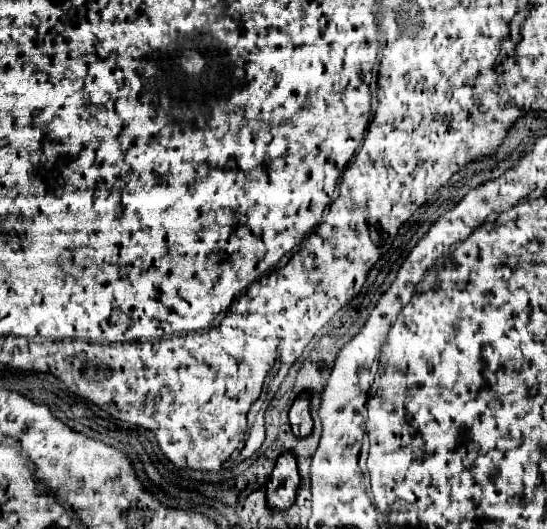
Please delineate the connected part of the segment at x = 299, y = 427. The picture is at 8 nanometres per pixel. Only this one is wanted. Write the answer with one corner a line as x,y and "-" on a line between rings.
301,392
291,410
289,410
289,422
295,436
307,436
313,430
313,418
311,418
311,394

